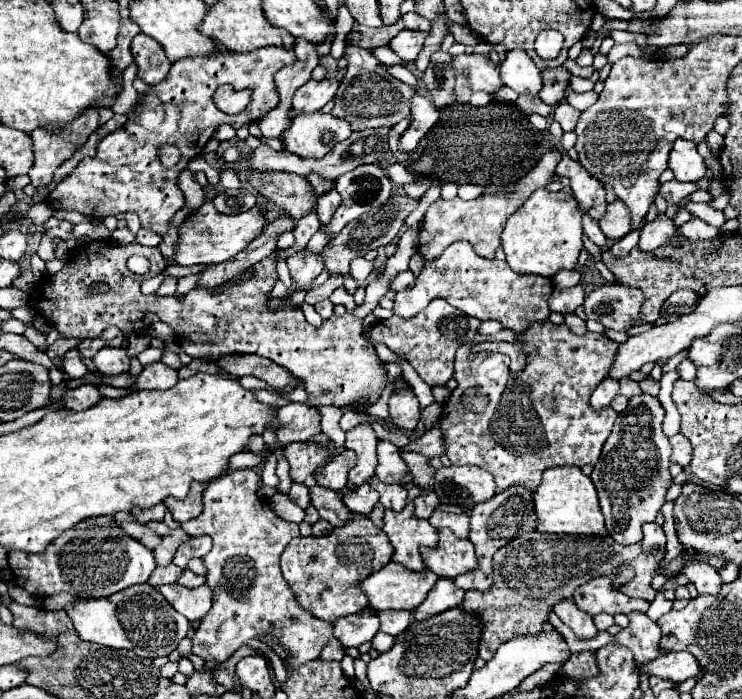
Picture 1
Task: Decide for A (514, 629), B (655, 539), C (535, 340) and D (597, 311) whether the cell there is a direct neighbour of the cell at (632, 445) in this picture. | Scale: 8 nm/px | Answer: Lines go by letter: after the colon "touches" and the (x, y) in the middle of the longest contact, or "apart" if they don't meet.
A: touches (622, 544)
B: touches (642, 529)
C: touches (606, 440)
D: apart

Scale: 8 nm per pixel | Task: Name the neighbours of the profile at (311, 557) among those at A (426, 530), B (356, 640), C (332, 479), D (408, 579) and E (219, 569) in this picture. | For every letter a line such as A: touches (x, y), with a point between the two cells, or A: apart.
A: touches (389, 542)
B: touches (350, 614)
C: apart
D: touches (367, 577)
E: touches (291, 587)

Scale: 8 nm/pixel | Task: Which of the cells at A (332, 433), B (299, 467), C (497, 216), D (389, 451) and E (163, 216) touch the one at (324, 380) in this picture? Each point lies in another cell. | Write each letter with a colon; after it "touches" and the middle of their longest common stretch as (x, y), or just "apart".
A: touches (330, 405)
B: apart
C: touches (418, 240)
D: apart
E: touches (161, 255)

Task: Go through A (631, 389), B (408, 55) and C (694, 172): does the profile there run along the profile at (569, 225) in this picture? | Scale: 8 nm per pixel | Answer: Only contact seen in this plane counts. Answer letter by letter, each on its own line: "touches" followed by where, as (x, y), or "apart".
A: apart
B: apart
C: apart

